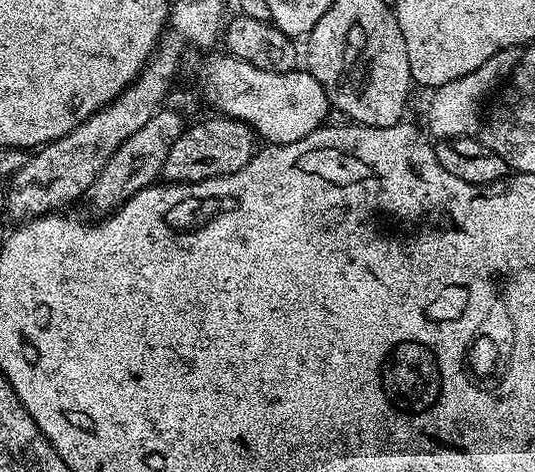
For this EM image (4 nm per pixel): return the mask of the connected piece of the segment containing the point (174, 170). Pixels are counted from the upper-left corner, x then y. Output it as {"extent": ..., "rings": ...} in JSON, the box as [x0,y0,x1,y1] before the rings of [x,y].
{"extent":[161,115,255,183],"rings":[[[209,115],[206,121],[190,124],[175,139],[171,151],[167,151],[167,163],[163,163],[161,177],[169,183],[188,183],[212,177],[222,177],[247,167],[255,152],[255,134],[246,121],[224,115]]]}

